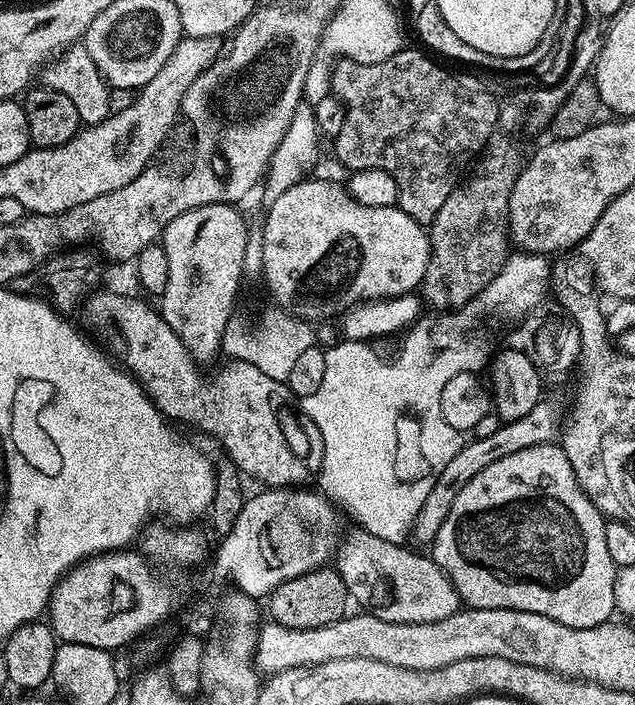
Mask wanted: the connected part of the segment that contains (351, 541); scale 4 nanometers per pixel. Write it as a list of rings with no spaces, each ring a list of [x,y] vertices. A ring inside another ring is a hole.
[[[359,526],[344,536],[334,567],[348,590],[349,597],[366,607],[382,611],[385,620],[399,624],[427,624],[450,618],[460,611],[462,601],[450,578],[436,565],[431,555],[411,552],[404,544],[386,542]],[[384,608],[384,609],[382,609]]]

